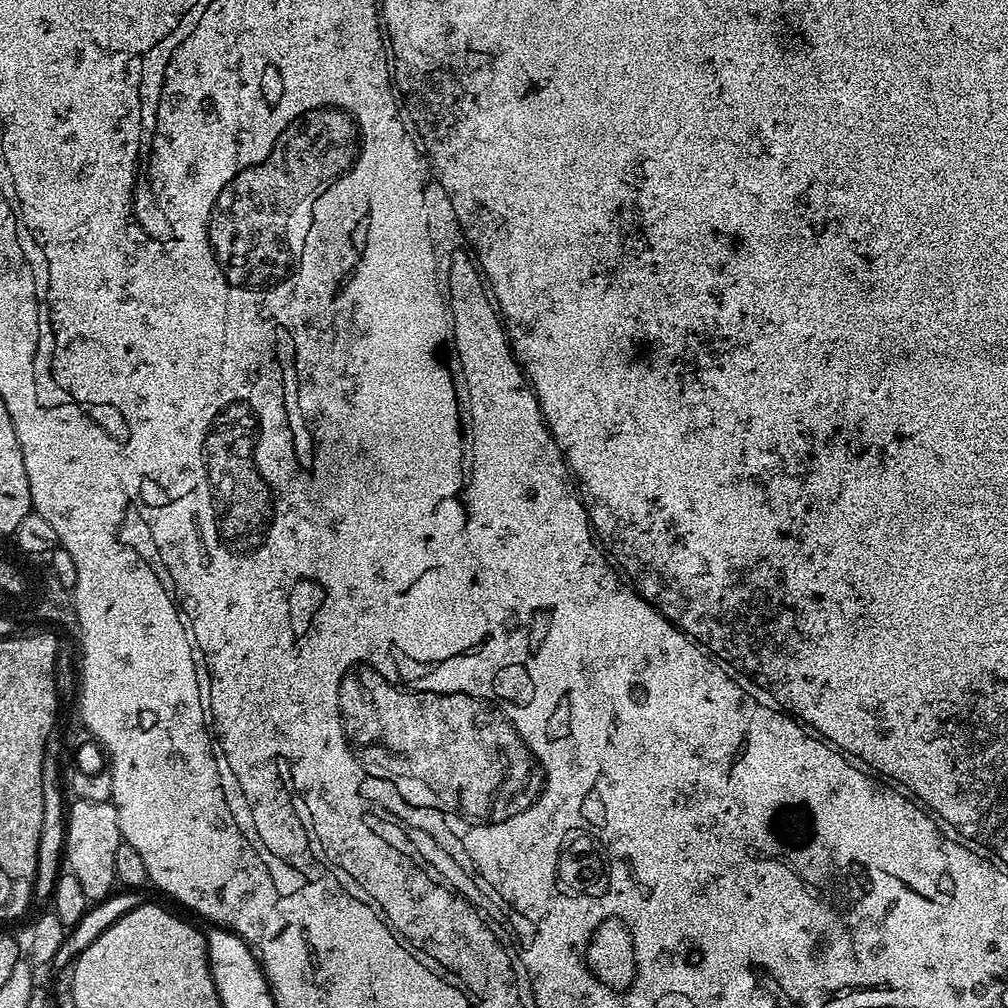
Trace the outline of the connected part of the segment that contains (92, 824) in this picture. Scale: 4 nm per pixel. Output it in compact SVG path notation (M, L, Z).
M76 800L73 805L66 812L67 832L63 859L66 861L67 871L78 878L86 898L90 902L103 900L117 887L114 854L118 854L118 846L122 841L116 807L110 802L103 804L89 800Z

